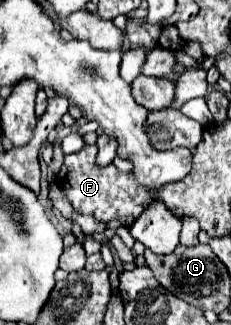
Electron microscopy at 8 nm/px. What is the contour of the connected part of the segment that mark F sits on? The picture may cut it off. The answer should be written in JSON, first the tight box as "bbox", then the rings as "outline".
{"bbox":[58,145,152,225],"outline":[[[84,145],[78,153],[66,155],[58,179],[76,213],[92,215],[104,223],[118,219],[122,225],[130,225],[142,213],[142,207],[148,203],[148,197],[152,197],[152,193],[144,193],[140,185],[132,185],[132,177],[128,177],[128,173],[118,171],[114,165],[98,167],[96,145]]]}

